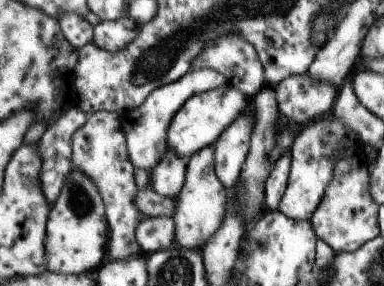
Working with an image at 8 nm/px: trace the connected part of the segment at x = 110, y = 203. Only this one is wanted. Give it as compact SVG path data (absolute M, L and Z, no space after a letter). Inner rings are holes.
M97 111L86 117L85 124L77 128L71 134L72 166L75 166L81 174L85 174L97 188L103 208L105 208L105 220L108 228L108 240L106 245L106 257L109 261L122 261L133 254L141 254L141 250L134 238L135 226L142 217L133 204L133 196L137 190L133 180L134 166L127 156L125 136L123 136L119 115L109 111Z

